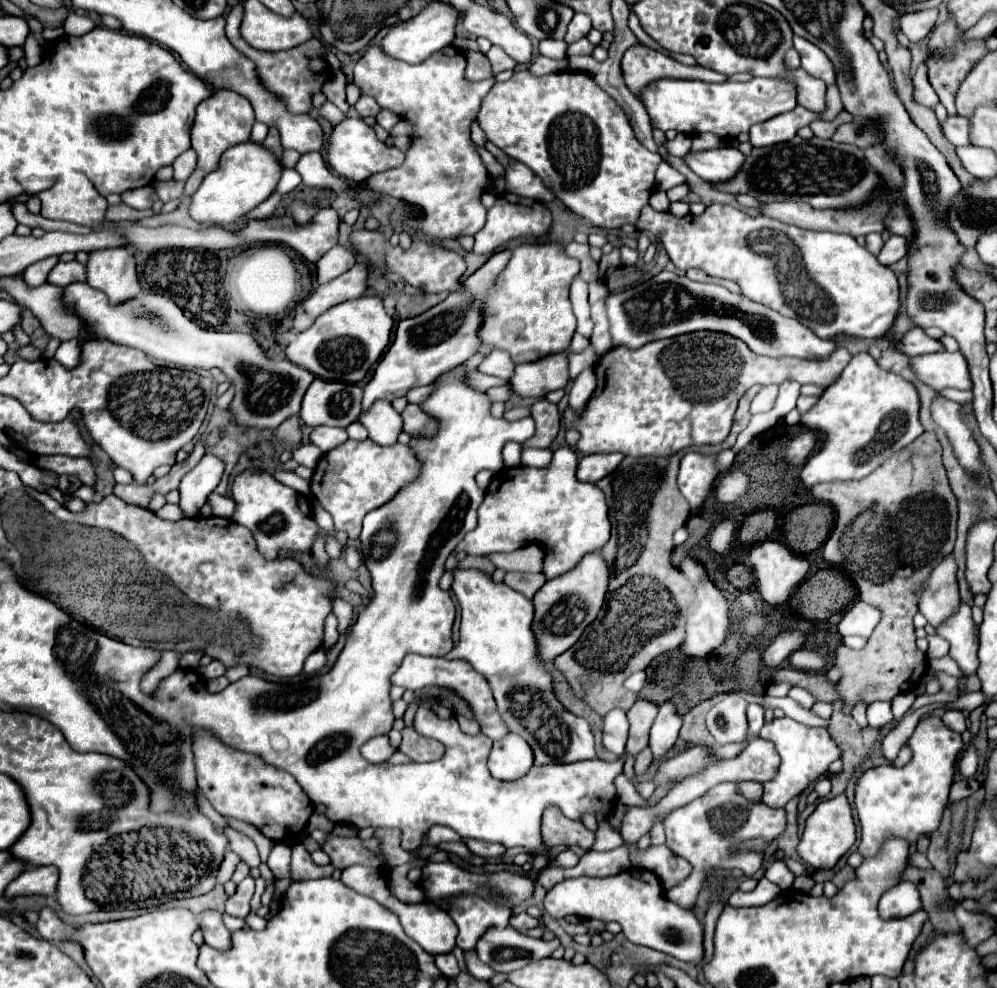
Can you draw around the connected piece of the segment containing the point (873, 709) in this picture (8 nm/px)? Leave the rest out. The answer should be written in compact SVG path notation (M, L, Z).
M875 701L871 703L866 711L868 724L872 727L883 727L894 720L891 703L886 701Z

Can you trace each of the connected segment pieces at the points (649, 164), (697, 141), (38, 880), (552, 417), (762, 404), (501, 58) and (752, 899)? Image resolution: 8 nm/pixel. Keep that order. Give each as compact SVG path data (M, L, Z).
M521 70L521 72L515 72L507 82L497 82L489 94L483 98L483 104L481 104L481 110L479 110L479 126L481 130L485 132L485 136L497 146L501 148L507 156L527 164L543 182L547 188L551 188L555 192L555 196L569 208L573 210L575 214L587 218L593 226L599 226L599 228L621 228L623 224L637 224L639 220L639 214L641 214L641 208L649 202L649 196L651 192L655 190L655 170L661 162L661 156L659 154L653 154L649 152L633 134L633 128L625 116L625 112L621 110L621 106L607 94L603 92L593 80L591 76L583 74L583 72L555 72L555 74L547 74L547 76L533 76L529 70Z
M697 134L697 136L693 136L693 150L709 150L709 148L721 148L721 146L729 146L729 142L725 142L717 134Z
M29 866L19 878L15 878L5 896L25 896L25 894L55 894L57 892L59 870L55 866Z
M539 400L531 406L531 416L537 422L537 432L523 446L547 448L553 442L553 438L557 436L559 428L561 428L561 416L557 412L557 406L547 402L547 400Z
M765 386L765 388L755 396L755 400L751 402L751 412L753 412L753 414L757 414L757 412L767 412L767 410L771 410L773 402L775 402L775 386Z
M491 46L491 50L487 52L487 58L491 62L491 70L493 70L493 76L497 76L499 72L503 70L513 70L515 68L515 60L509 58L503 50L499 50L497 46Z
M761 878L757 888L751 890L751 892L741 892L741 890L735 890L731 896L729 896L729 906L763 906L771 900L775 900L779 896L779 886L769 882L767 878Z

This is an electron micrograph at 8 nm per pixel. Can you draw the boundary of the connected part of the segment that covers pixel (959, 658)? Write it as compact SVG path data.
M961 604L957 614L937 628L937 634L949 640L949 656L959 664L963 676L973 676L977 672L977 648L979 648L979 630L971 618L971 606Z

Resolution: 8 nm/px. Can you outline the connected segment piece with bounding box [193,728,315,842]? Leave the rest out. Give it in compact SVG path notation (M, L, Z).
M193 728L193 756L197 786L219 814L245 820L275 842L301 836L315 806L289 772L265 764L255 754L223 744L217 734L203 728Z

